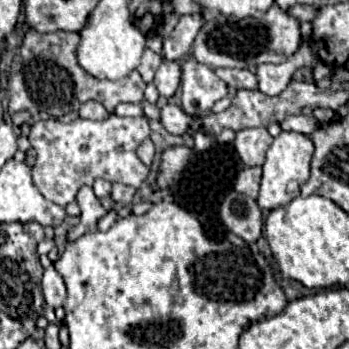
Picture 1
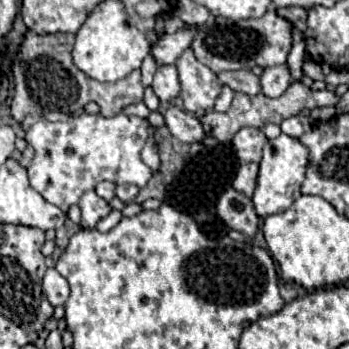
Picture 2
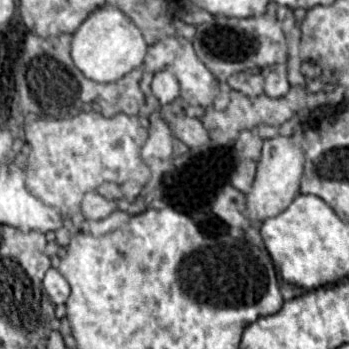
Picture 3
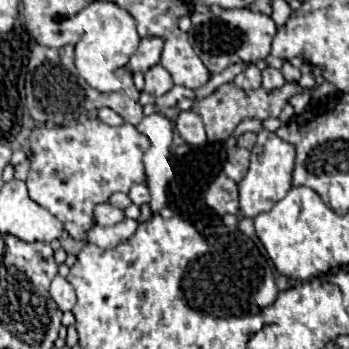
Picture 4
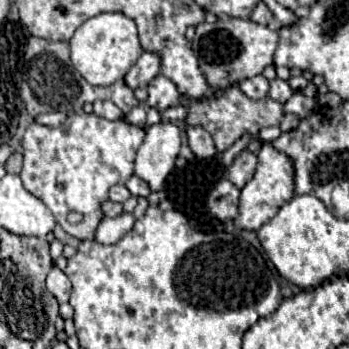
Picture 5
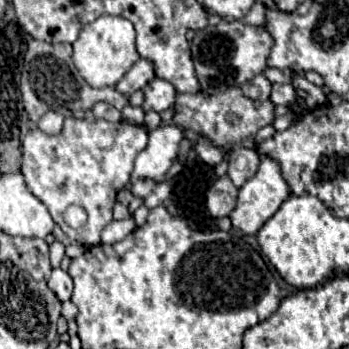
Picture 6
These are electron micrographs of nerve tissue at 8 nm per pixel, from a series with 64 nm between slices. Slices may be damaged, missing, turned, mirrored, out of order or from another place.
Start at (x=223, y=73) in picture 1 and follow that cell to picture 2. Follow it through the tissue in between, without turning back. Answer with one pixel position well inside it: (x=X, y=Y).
(x=247, y=82)

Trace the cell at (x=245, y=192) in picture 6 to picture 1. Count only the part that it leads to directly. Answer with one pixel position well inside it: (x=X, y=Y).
(x=287, y=167)

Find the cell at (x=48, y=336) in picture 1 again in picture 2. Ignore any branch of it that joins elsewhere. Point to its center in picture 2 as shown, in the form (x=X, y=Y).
(x=55, y=346)

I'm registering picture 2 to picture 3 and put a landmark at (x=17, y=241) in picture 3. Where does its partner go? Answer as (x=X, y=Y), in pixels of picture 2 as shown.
(x=17, y=241)

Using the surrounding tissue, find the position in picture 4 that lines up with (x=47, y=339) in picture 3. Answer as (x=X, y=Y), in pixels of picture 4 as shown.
(x=52, y=347)

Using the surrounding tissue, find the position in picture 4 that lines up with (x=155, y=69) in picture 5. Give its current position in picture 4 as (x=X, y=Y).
(x=150, y=61)

